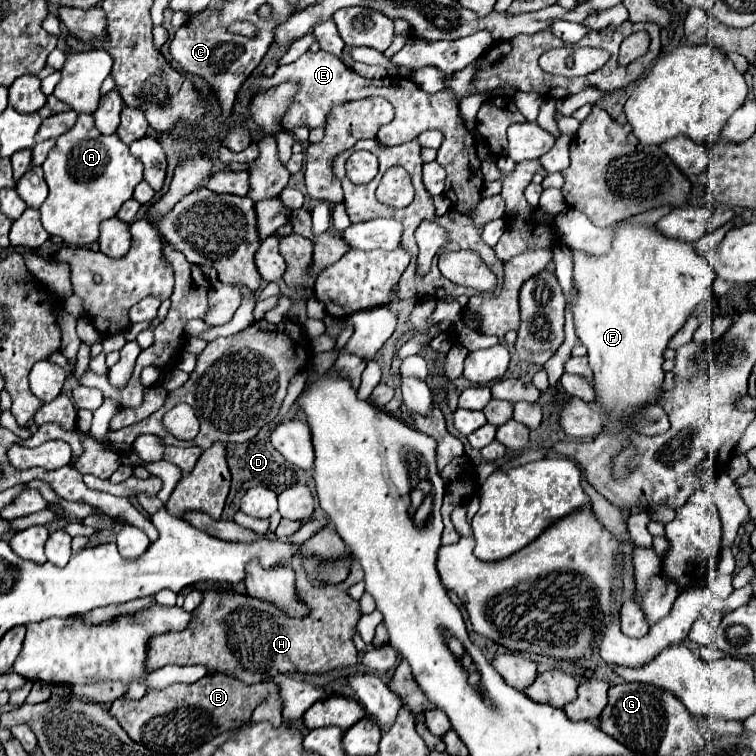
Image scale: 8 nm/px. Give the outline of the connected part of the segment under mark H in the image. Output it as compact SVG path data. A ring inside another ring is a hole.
M331 525L319 529L311 539L301 543L301 555L303 557L293 555L291 567L295 569L297 597L309 609L305 617L291 619L287 613L281 613L267 601L245 597L237 591L207 589L203 601L193 611L193 619L189 621L187 629L163 633L151 639L147 667L159 669L171 663L203 665L207 667L209 675L225 673L249 685L285 673L327 673L335 667L353 667L357 663L353 635L357 633L357 621L361 613L347 589L363 579L363 569L355 557L349 557L343 539ZM307 557L315 557L319 561L347 559L349 575L337 585L313 583L303 567L303 559Z

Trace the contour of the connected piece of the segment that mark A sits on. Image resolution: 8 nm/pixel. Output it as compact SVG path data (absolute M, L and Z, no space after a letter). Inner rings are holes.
M79 115L77 123L73 129L69 129L65 135L57 139L57 145L49 151L45 163L45 181L49 185L49 197L41 205L41 223L43 229L49 235L61 237L67 245L71 247L85 247L95 241L99 241L99 225L105 219L111 219L117 215L119 207L133 197L135 185L143 179L143 165L137 161L131 153L129 147L117 137L117 135L103 135L95 127L93 115Z

